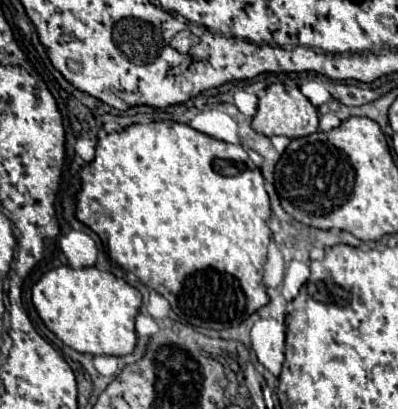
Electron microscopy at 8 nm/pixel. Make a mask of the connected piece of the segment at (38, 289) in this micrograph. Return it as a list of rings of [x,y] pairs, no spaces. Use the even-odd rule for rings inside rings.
[[[59,266],[49,270],[35,286],[33,286],[33,304],[39,312],[45,326],[67,346],[71,346],[77,352],[101,356],[101,354],[113,354],[113,356],[125,356],[131,354],[137,346],[137,334],[135,334],[135,316],[141,306],[141,294],[133,286],[129,286],[123,278],[115,278],[111,272],[103,272],[93,268],[71,268],[71,266]]]

